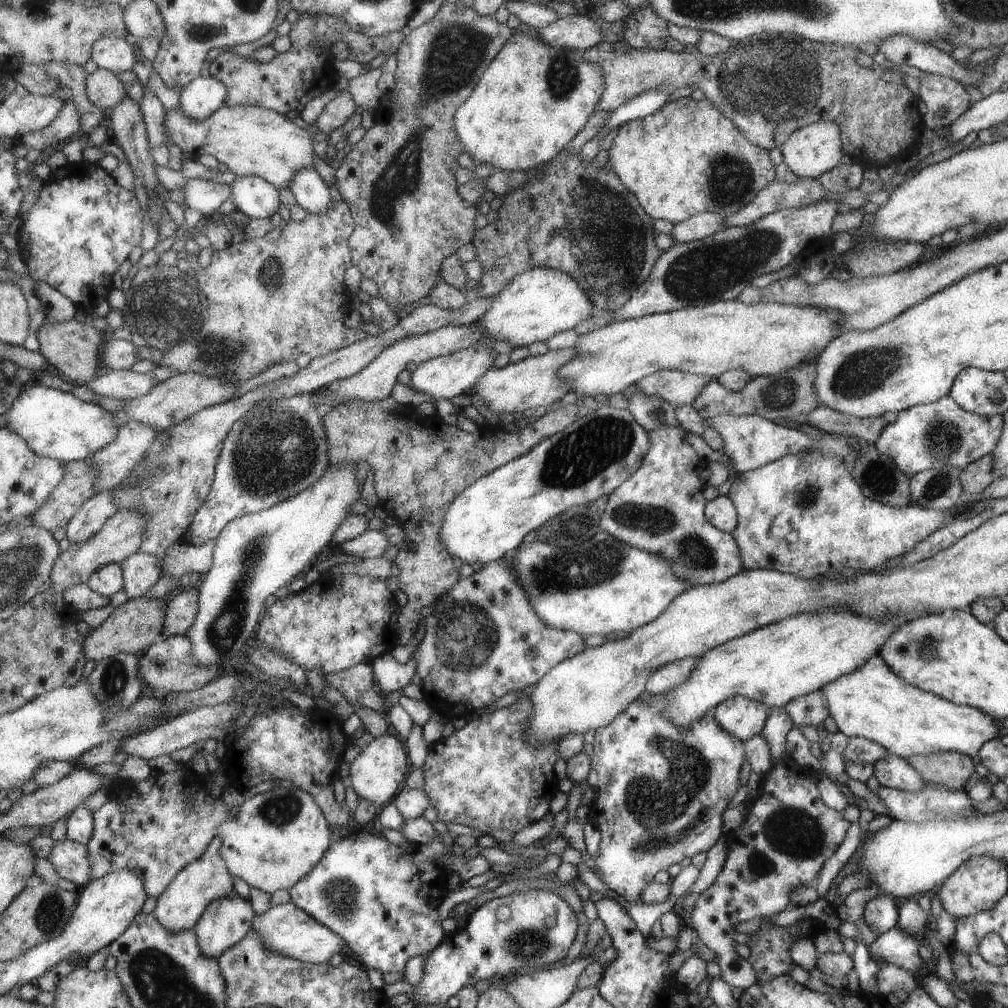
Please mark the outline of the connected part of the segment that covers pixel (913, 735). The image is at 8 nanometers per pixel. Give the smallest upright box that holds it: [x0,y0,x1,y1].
[818,653,1002,758]

